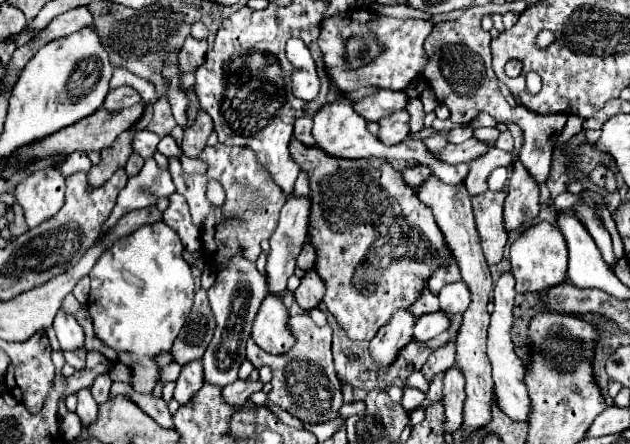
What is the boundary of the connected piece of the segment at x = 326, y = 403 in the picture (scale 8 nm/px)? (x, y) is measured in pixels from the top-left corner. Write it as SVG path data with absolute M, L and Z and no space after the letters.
M308 313L294 315L290 319L290 331L296 335L296 345L284 355L268 355L252 339L246 343L246 359L254 367L268 365L272 369L272 391L268 393L270 401L286 409L290 415L300 419L304 425L324 423L338 417L338 409L342 407L342 387L334 371L332 361L332 327L318 327Z

